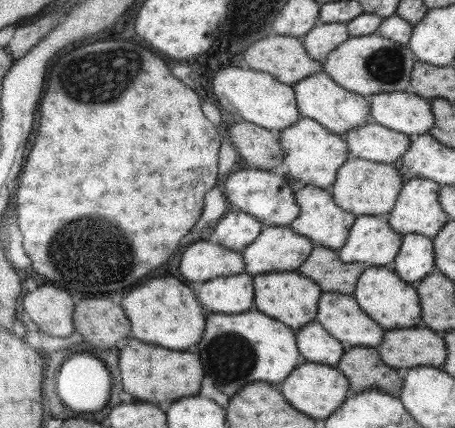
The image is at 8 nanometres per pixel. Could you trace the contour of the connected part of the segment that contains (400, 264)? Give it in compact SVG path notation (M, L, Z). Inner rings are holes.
M406 233L390 268L408 284L420 282L434 270L432 239L419 233Z

